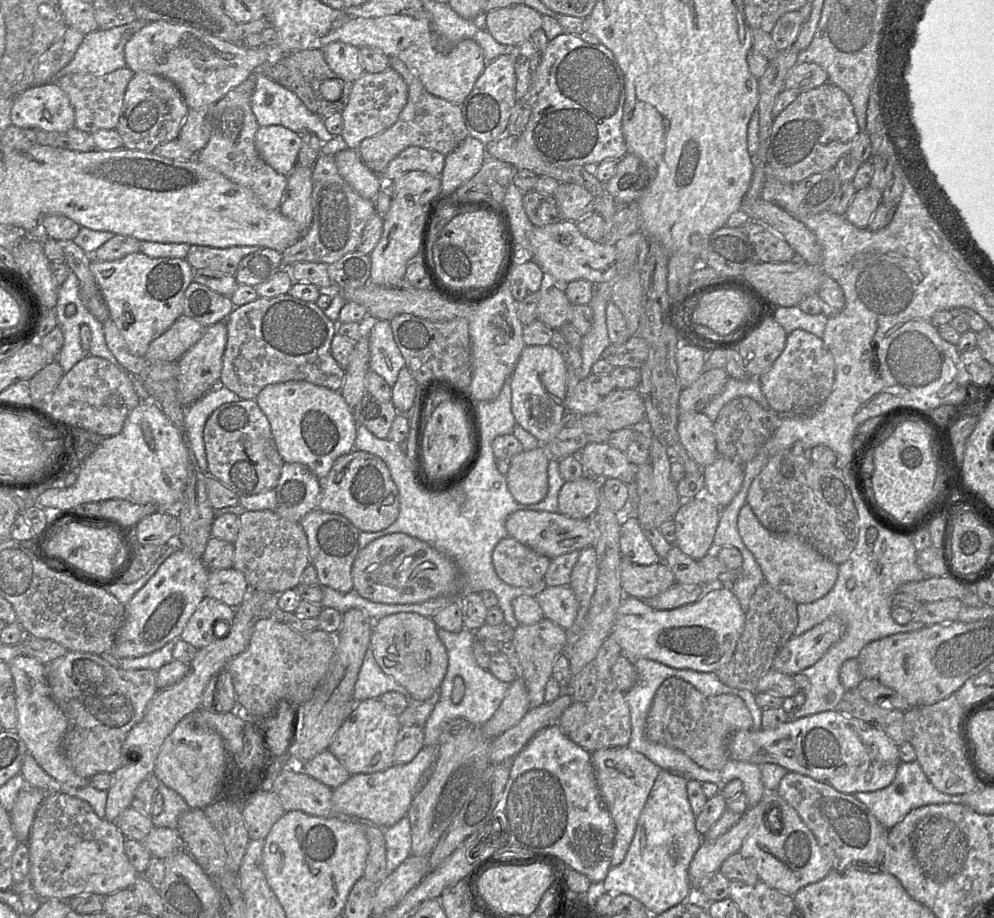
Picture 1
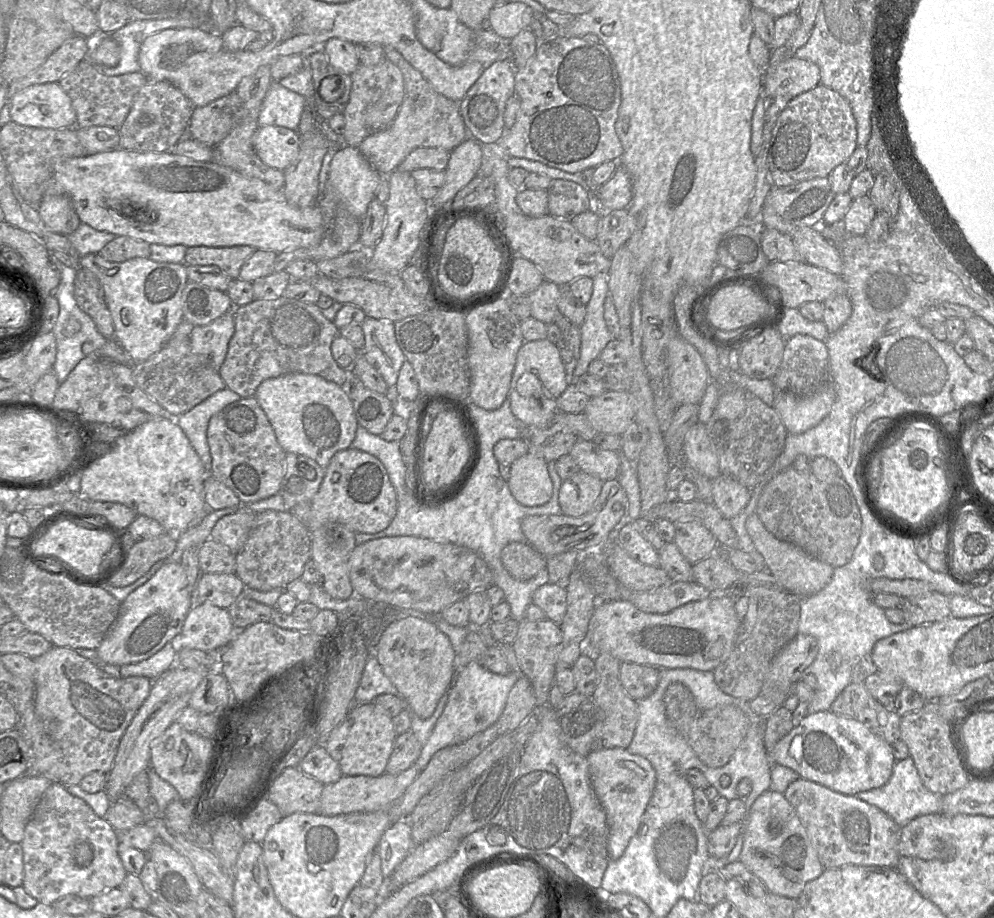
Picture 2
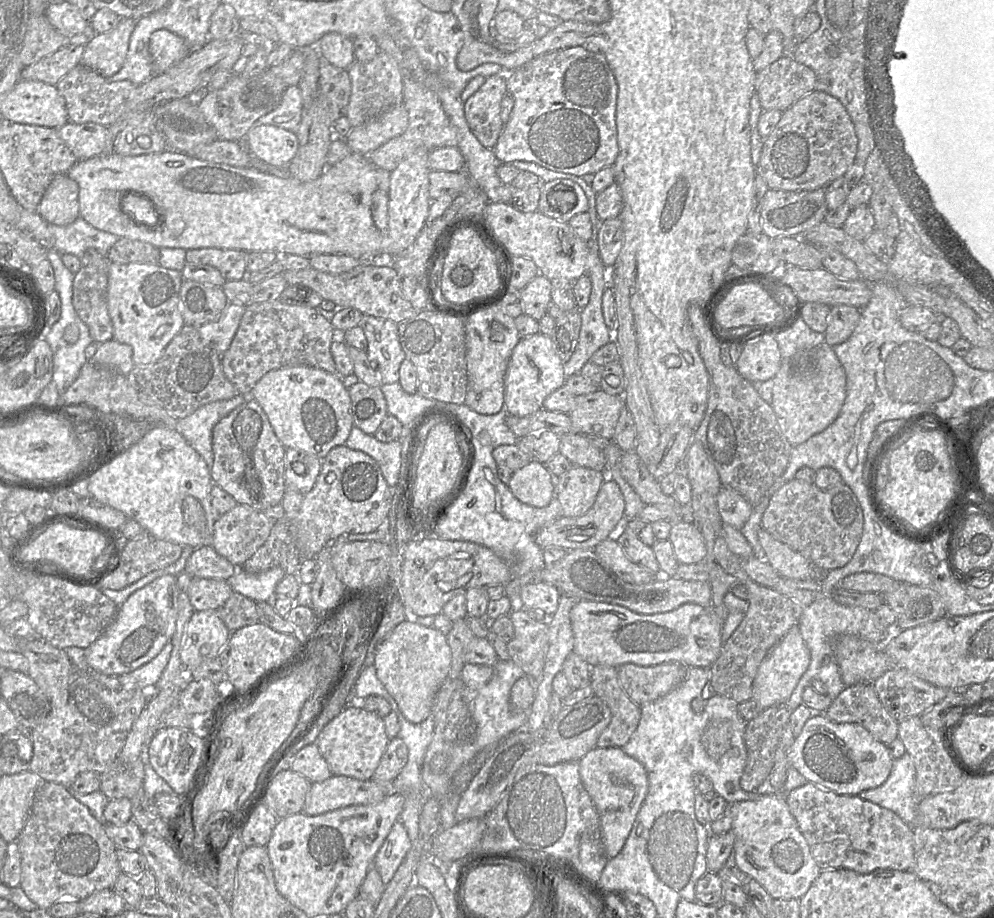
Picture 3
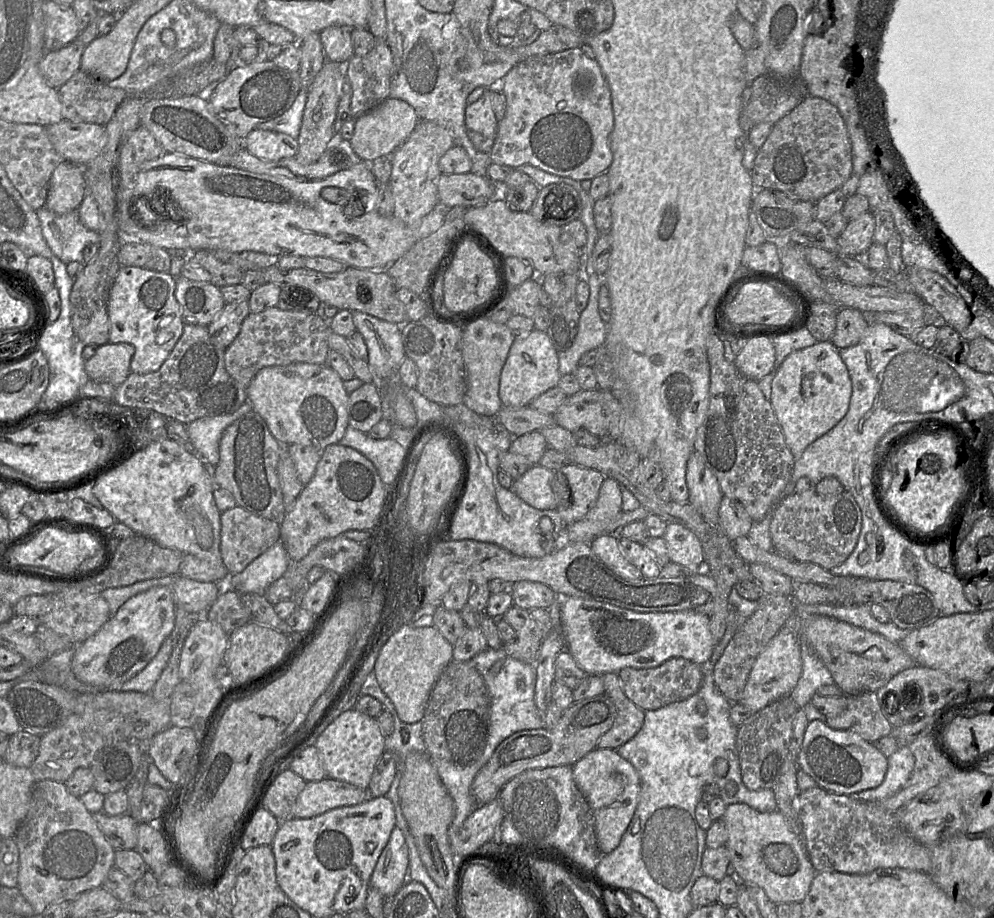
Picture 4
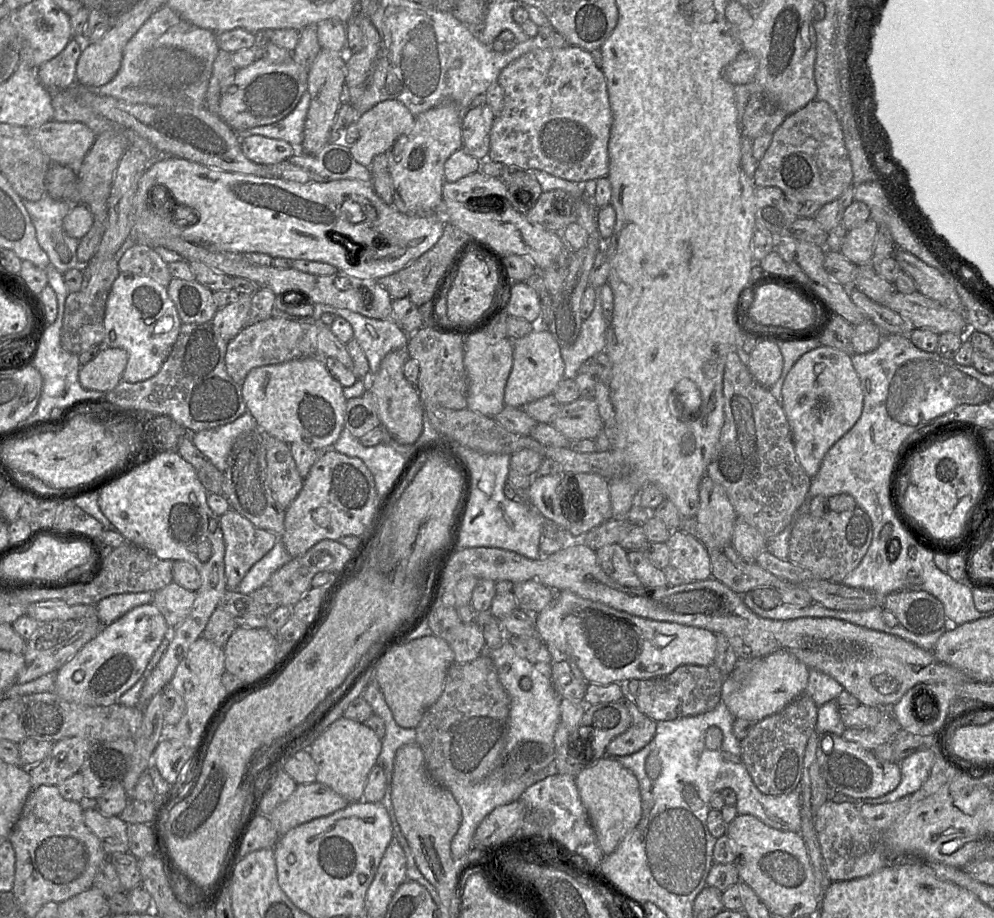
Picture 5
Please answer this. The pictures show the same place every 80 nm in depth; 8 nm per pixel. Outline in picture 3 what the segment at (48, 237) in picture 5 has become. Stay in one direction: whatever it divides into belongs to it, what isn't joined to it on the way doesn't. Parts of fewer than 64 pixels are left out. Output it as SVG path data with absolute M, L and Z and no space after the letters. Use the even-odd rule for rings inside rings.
M81 217L66 226L48 224L53 235L53 249L81 258L90 248L106 255L120 237L94 228Z

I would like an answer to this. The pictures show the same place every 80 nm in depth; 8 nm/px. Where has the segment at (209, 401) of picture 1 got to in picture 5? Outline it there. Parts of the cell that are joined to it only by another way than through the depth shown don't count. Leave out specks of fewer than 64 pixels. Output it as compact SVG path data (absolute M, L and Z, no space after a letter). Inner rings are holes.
M246 411L235 421L216 428L191 433L194 445L222 472L235 440L244 432L258 428L256 419Z

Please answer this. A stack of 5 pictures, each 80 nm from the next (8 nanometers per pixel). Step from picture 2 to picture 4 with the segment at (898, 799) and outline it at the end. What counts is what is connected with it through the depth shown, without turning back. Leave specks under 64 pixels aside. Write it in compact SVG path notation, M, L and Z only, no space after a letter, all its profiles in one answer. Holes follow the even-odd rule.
M901 745L888 757L887 772L879 786L850 795L864 801L878 801L890 797L907 784L914 765L915 759L908 745Z

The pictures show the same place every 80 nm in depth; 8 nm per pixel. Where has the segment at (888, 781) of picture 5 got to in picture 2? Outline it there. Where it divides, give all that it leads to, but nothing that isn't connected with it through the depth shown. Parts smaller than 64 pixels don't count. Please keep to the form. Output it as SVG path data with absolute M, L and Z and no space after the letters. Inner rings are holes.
M830 710L808 714L778 741L770 760L795 771L801 778L844 795L856 795L885 785L894 764L891 744L865 725Z

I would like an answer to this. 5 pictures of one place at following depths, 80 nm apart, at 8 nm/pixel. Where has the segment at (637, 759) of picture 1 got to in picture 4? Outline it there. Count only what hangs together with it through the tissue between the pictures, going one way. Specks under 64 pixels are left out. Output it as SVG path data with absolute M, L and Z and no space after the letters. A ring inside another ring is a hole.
M596 747L575 763L573 777L590 809L598 847L603 855L609 854L619 845L633 819L641 791L639 774L616 750Z

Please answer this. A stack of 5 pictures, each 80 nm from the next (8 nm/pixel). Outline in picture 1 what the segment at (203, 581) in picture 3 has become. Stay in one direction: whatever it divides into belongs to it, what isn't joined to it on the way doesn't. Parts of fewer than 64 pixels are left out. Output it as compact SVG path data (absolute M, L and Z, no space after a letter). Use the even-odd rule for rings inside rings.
M230 567L209 572L205 597L237 608L249 591L250 587L243 573Z

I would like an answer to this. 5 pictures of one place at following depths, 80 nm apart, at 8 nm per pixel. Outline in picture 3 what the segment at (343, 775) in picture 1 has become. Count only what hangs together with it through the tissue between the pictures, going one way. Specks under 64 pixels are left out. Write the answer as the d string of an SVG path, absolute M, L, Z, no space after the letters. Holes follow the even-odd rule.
M316 743L305 746L296 754L291 770L311 783L323 782L333 775Z

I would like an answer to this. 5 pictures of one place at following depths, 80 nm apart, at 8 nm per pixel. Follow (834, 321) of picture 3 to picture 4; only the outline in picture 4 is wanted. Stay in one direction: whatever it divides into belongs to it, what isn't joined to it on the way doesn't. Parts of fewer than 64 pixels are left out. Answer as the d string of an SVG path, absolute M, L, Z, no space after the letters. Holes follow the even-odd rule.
M841 308L837 313L836 329L831 342L838 349L857 345L869 327L864 314L854 308Z

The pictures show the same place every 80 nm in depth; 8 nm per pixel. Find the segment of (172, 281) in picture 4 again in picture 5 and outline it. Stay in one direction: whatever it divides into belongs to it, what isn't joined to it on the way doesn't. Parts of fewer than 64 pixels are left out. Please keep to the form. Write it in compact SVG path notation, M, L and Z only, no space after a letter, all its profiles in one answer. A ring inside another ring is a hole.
M120 272L112 285L106 304L103 343L107 348L120 348L127 352L128 361L122 381L138 383L155 376L177 341L181 325L167 287L147 276ZM164 316L172 317L173 326L167 332L157 334L157 322Z

